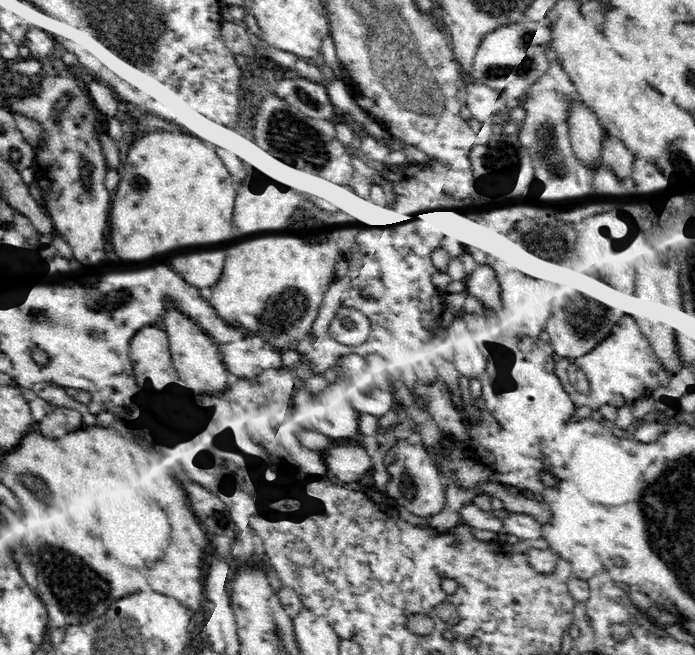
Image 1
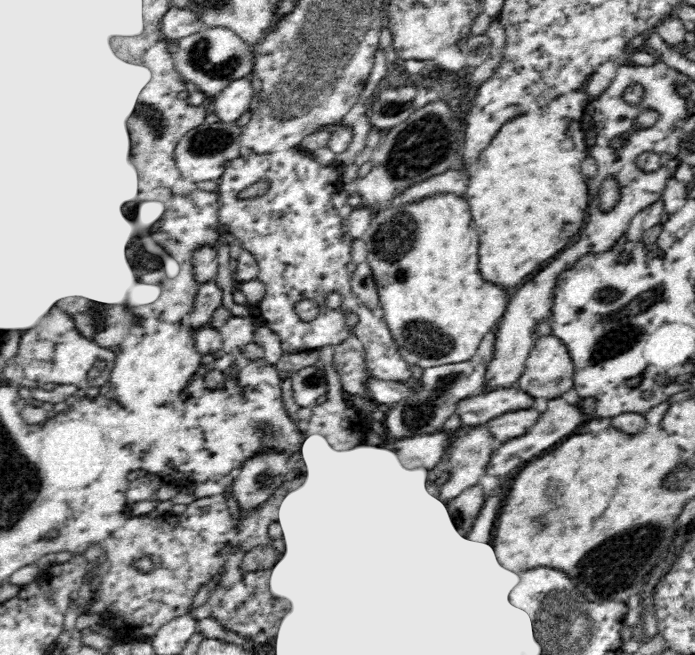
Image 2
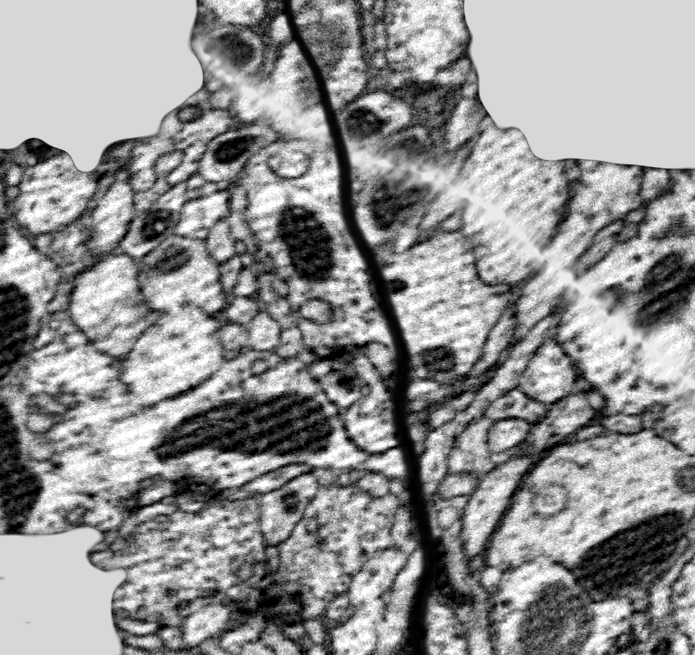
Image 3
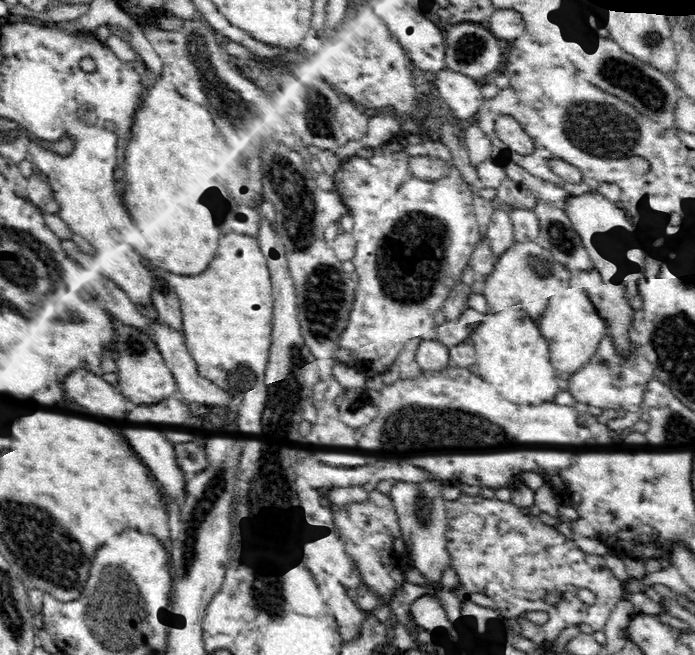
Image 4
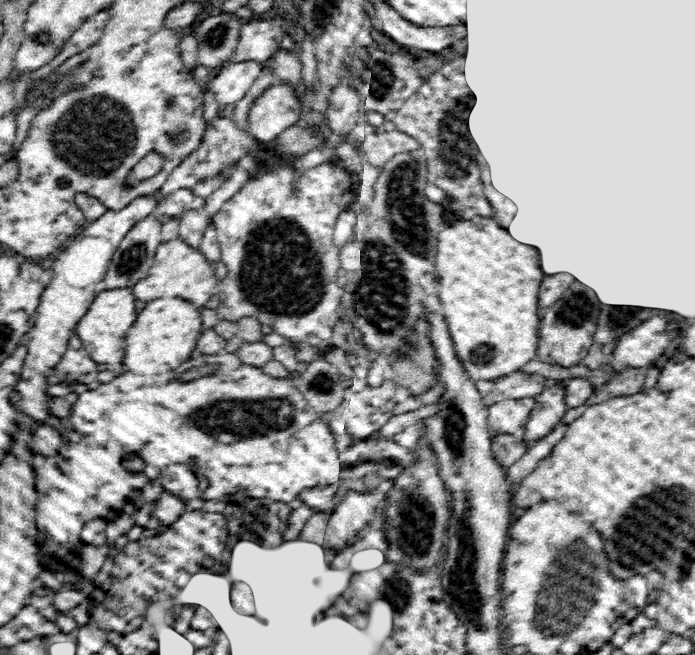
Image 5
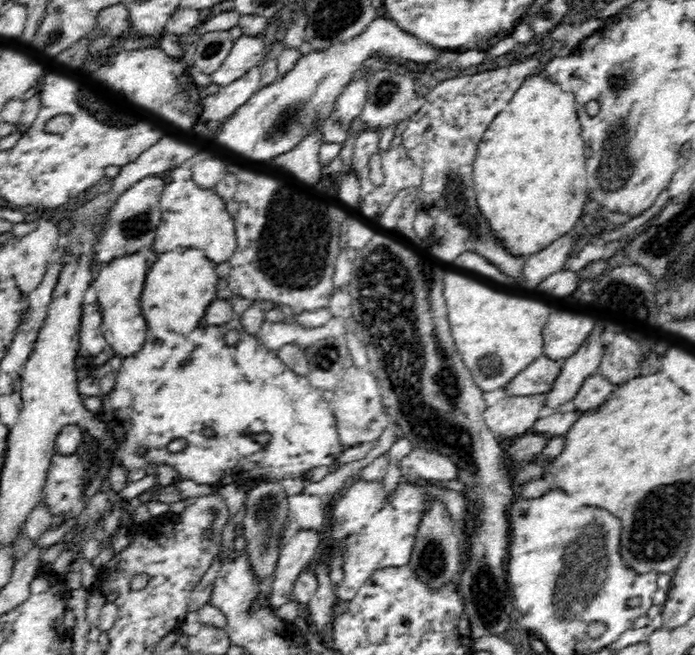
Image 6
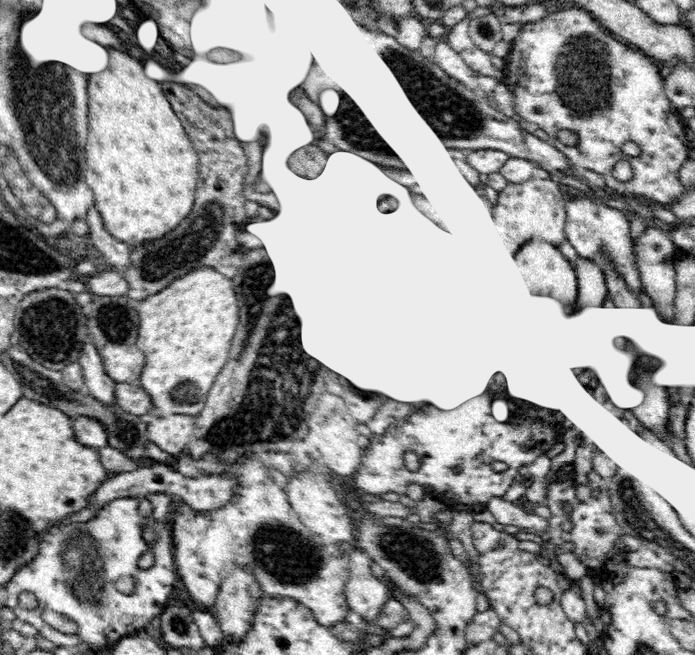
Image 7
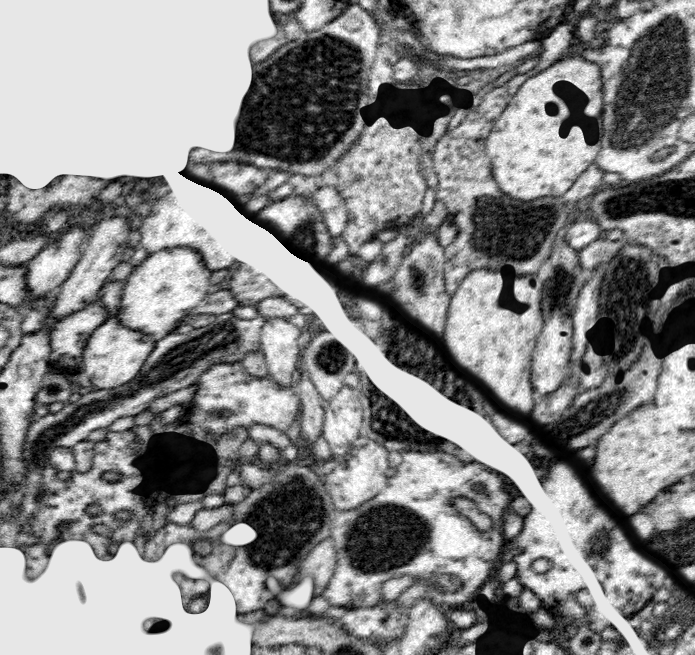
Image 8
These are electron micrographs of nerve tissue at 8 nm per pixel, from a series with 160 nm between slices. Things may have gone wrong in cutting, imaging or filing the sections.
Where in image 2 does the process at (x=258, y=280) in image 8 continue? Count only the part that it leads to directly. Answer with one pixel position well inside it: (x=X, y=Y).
(x=302, y=251)

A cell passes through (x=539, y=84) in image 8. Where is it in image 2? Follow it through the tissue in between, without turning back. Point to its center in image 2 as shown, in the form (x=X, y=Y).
(x=527, y=196)

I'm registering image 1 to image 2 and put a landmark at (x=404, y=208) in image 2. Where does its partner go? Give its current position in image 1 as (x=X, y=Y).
(x=300, y=218)

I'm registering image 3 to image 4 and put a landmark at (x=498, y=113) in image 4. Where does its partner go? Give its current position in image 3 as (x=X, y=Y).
(x=217, y=111)

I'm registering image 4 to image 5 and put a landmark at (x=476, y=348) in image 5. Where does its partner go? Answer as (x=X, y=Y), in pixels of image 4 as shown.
(x=233, y=383)

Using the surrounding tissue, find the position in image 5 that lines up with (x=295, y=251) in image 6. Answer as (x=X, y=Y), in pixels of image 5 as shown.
(x=284, y=284)

